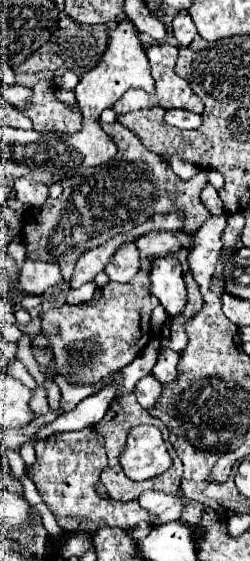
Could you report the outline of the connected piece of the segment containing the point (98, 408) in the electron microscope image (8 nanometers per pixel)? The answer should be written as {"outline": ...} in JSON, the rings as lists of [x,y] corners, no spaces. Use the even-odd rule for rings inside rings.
{"outline":[[[122,372],[116,374],[114,384],[110,384],[110,386],[106,386],[104,390],[100,390],[98,394],[94,394],[94,396],[82,400],[74,410],[60,414],[54,422],[42,426],[42,428],[34,434],[34,438],[20,448],[20,456],[24,458],[24,462],[26,462],[28,466],[32,466],[32,462],[34,462],[34,444],[36,444],[36,442],[40,442],[40,440],[44,440],[44,438],[50,438],[50,436],[54,436],[54,434],[60,434],[60,432],[92,428],[92,426],[108,412],[110,402],[116,398],[120,380],[122,380]]]}

